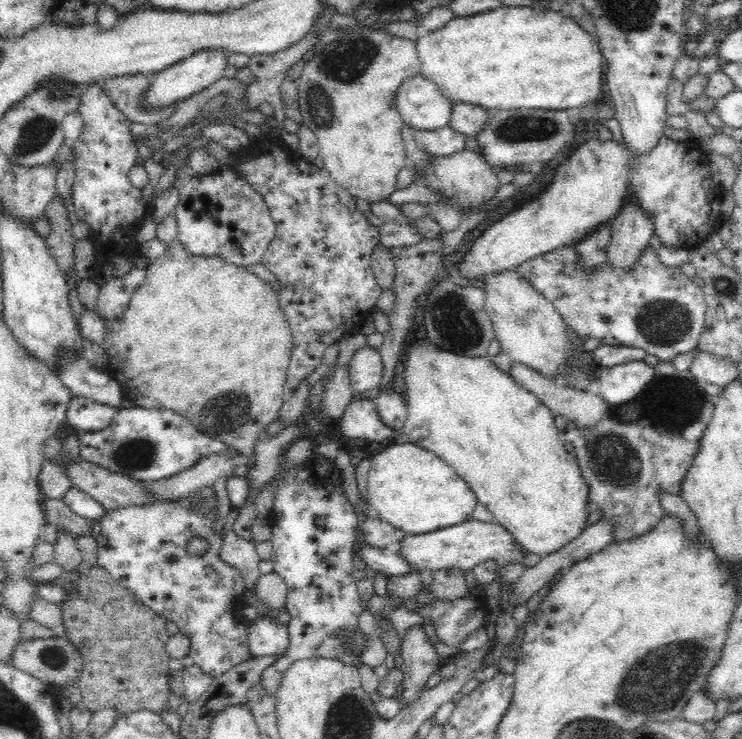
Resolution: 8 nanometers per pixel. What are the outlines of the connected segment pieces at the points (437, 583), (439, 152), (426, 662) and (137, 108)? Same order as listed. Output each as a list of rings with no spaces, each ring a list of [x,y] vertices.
[[[458,567],[434,571],[433,580],[428,585],[432,599],[453,601],[469,594],[469,587],[464,579],[465,571]]]
[[[450,126],[434,131],[416,130],[414,132],[417,146],[436,157],[450,156],[454,152],[464,150],[466,138],[464,134],[454,131]]]
[[[421,626],[408,628],[401,640],[404,678],[401,680],[401,708],[418,700],[428,678],[442,666],[430,638]]]
[[[128,74],[109,78],[102,82],[102,89],[114,106],[126,116],[130,122],[146,126],[161,126],[166,118],[170,118],[176,110],[176,103],[159,109],[148,109],[140,105],[142,94],[150,86],[150,75]]]

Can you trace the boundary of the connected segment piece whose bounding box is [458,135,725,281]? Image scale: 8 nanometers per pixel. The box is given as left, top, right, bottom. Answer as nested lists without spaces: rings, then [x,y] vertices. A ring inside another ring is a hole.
[[[663,135],[656,147],[642,154],[633,152],[624,142],[588,140],[576,146],[565,162],[552,166],[552,180],[549,179],[547,188],[539,193],[538,198],[529,200],[528,204],[520,205],[518,209],[502,216],[467,247],[467,253],[458,266],[460,276],[480,281],[487,275],[517,268],[537,254],[550,252],[570,243],[575,244],[599,226],[611,224],[622,205],[634,199],[652,219],[654,233],[664,246],[690,249],[704,243],[710,234],[718,232],[725,220],[720,211],[723,188],[712,180],[708,155],[698,145],[698,137],[695,136],[676,142]]]

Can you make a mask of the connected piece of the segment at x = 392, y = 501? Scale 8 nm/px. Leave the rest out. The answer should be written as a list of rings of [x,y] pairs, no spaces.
[[[392,444],[370,461],[368,503],[376,510],[379,520],[407,534],[435,532],[465,522],[478,504],[475,493],[452,466],[415,444]]]

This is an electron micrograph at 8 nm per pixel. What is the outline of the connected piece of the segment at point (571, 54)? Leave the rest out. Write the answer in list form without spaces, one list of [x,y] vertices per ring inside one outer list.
[[[502,6],[495,10],[488,10],[474,14],[468,17],[452,18],[444,28],[434,30],[434,32],[421,32],[420,37],[415,42],[418,50],[418,59],[421,63],[421,75],[430,79],[445,97],[451,102],[466,102],[478,104],[485,109],[542,109],[542,110],[564,110],[569,109],[572,112],[580,110],[586,105],[601,98],[602,90],[602,66],[605,62],[599,45],[593,36],[584,32],[572,18],[564,18],[560,12],[546,10],[544,12],[536,11],[532,7],[520,6]]]

